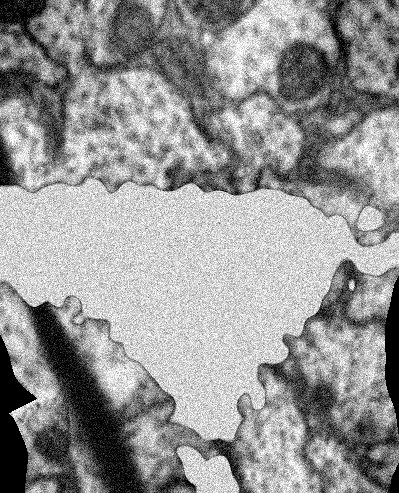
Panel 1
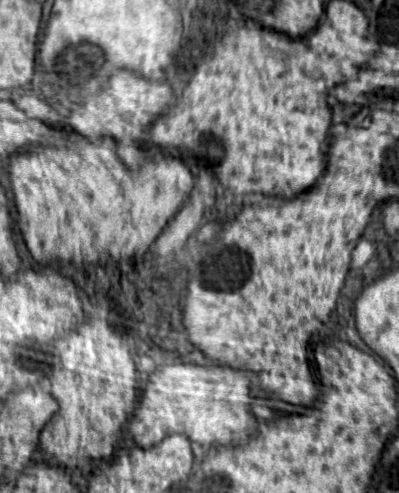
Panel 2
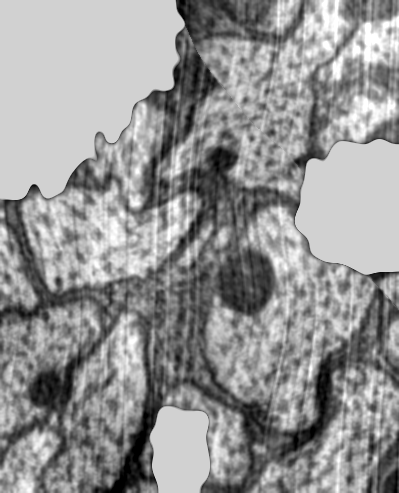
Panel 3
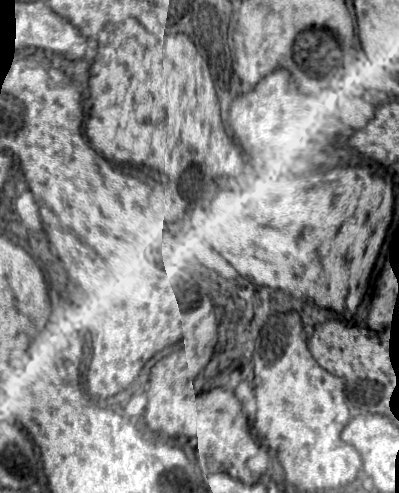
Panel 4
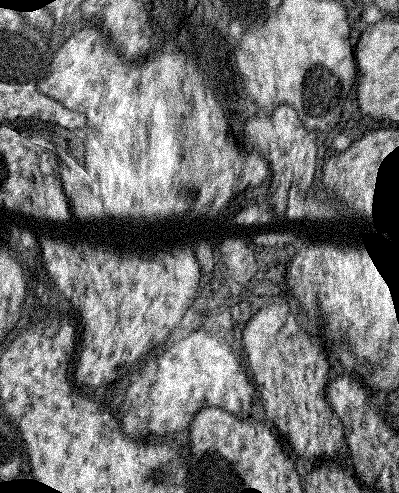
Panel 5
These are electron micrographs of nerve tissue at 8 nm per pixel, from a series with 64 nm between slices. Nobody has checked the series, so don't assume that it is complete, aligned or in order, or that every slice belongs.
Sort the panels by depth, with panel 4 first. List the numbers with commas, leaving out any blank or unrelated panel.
4, 2, 3, 1, 5

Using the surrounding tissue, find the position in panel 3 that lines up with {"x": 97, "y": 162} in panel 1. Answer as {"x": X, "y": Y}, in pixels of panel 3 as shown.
{"x": 277, "y": 120}

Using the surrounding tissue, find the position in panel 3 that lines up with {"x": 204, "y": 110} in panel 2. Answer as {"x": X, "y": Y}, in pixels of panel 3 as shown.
{"x": 211, "y": 128}

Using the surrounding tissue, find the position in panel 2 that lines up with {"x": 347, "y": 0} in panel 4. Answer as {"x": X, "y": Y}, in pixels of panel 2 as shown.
{"x": 44, "y": 20}

